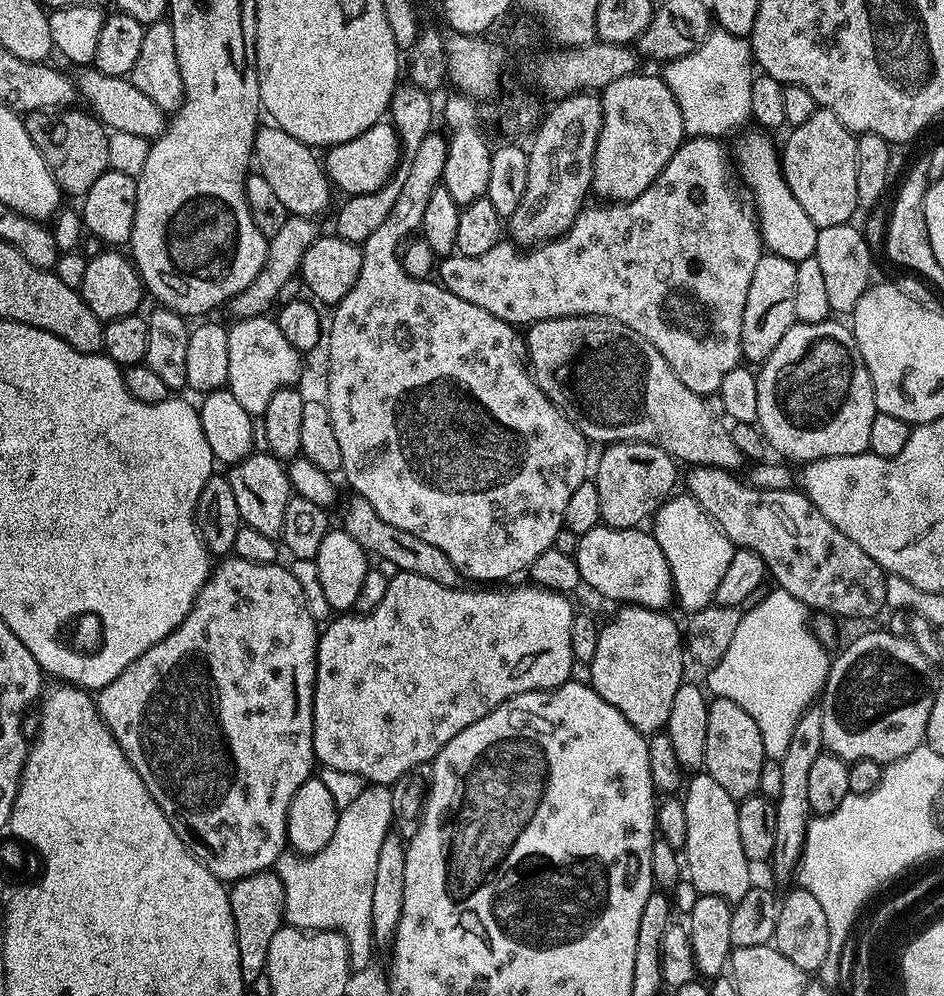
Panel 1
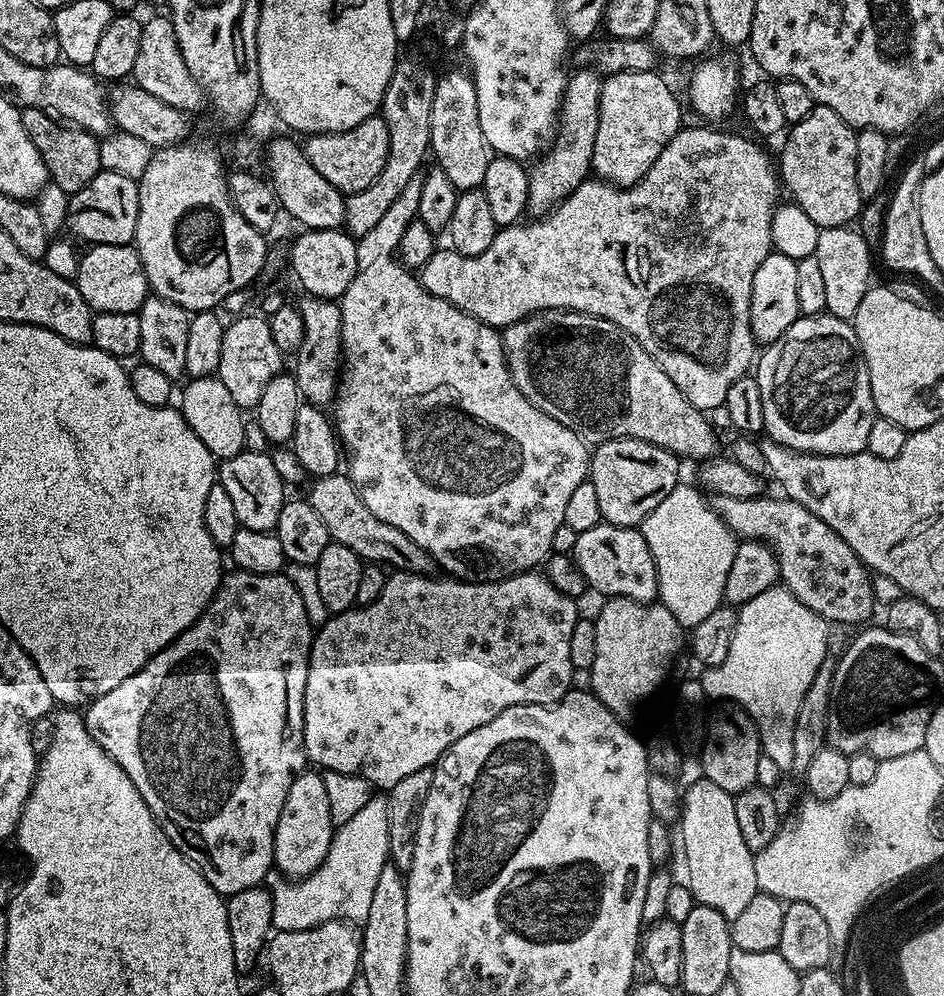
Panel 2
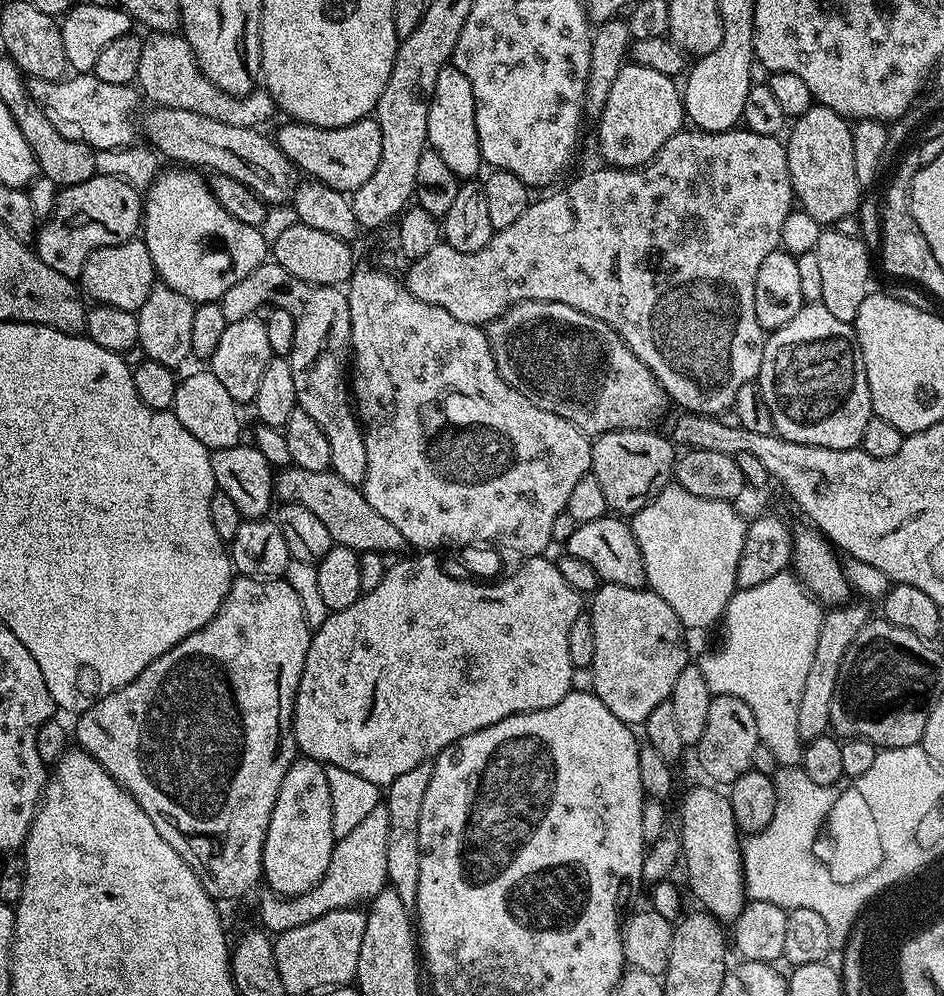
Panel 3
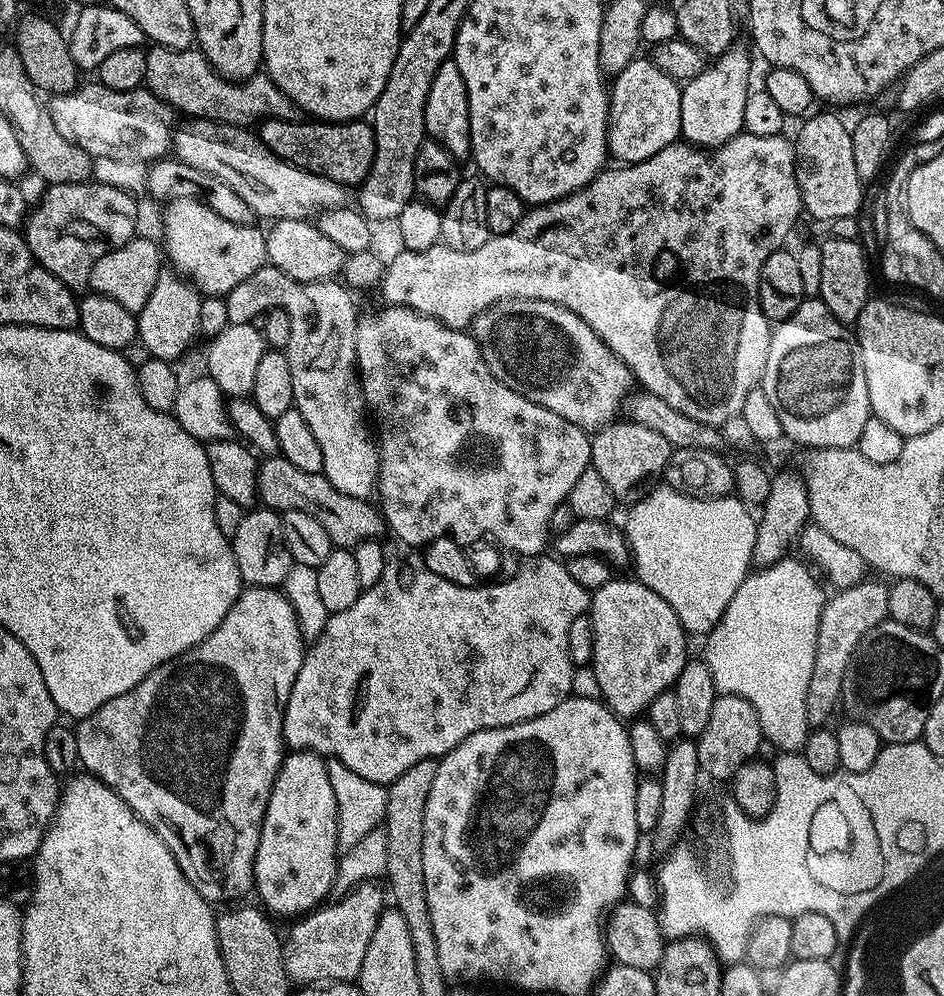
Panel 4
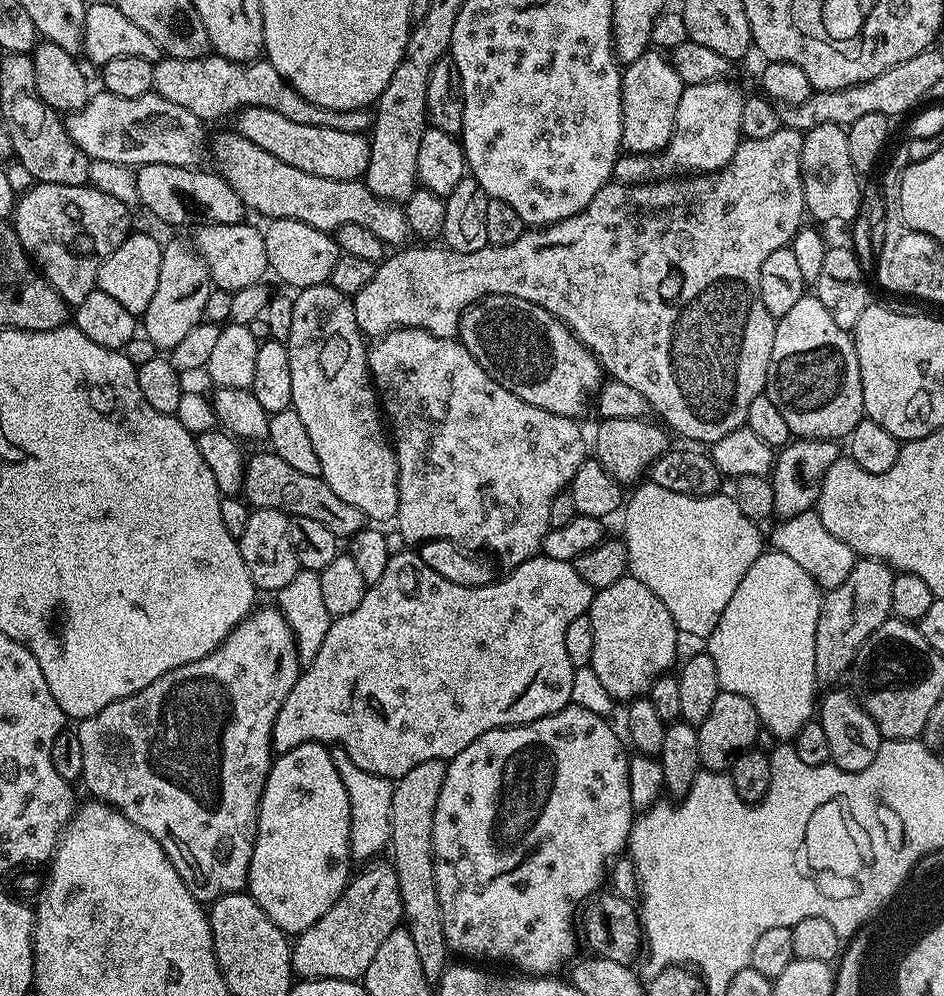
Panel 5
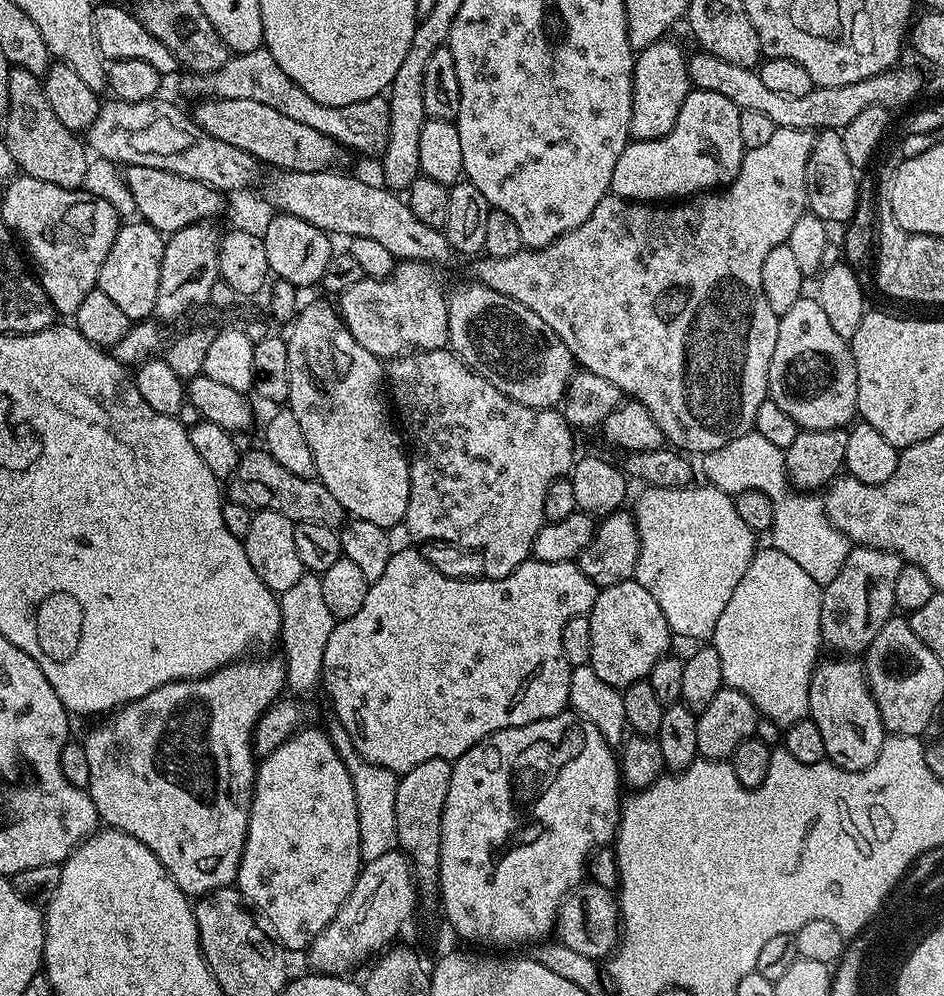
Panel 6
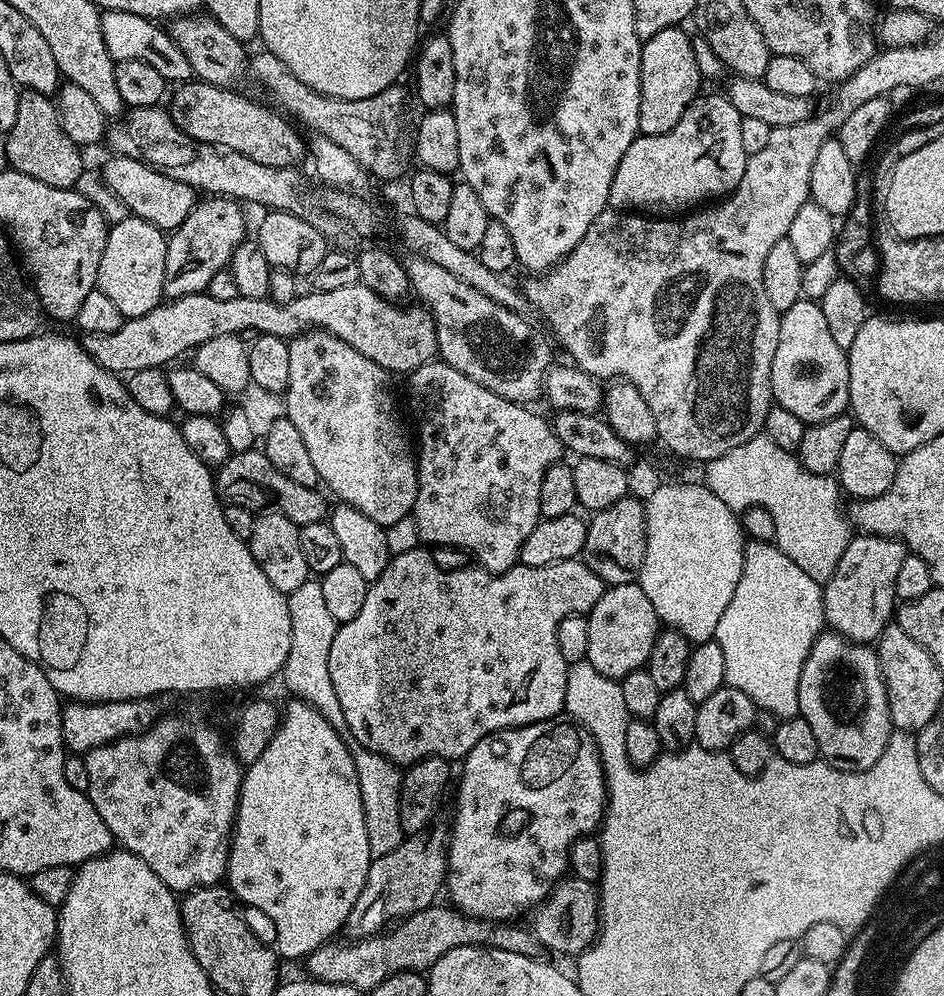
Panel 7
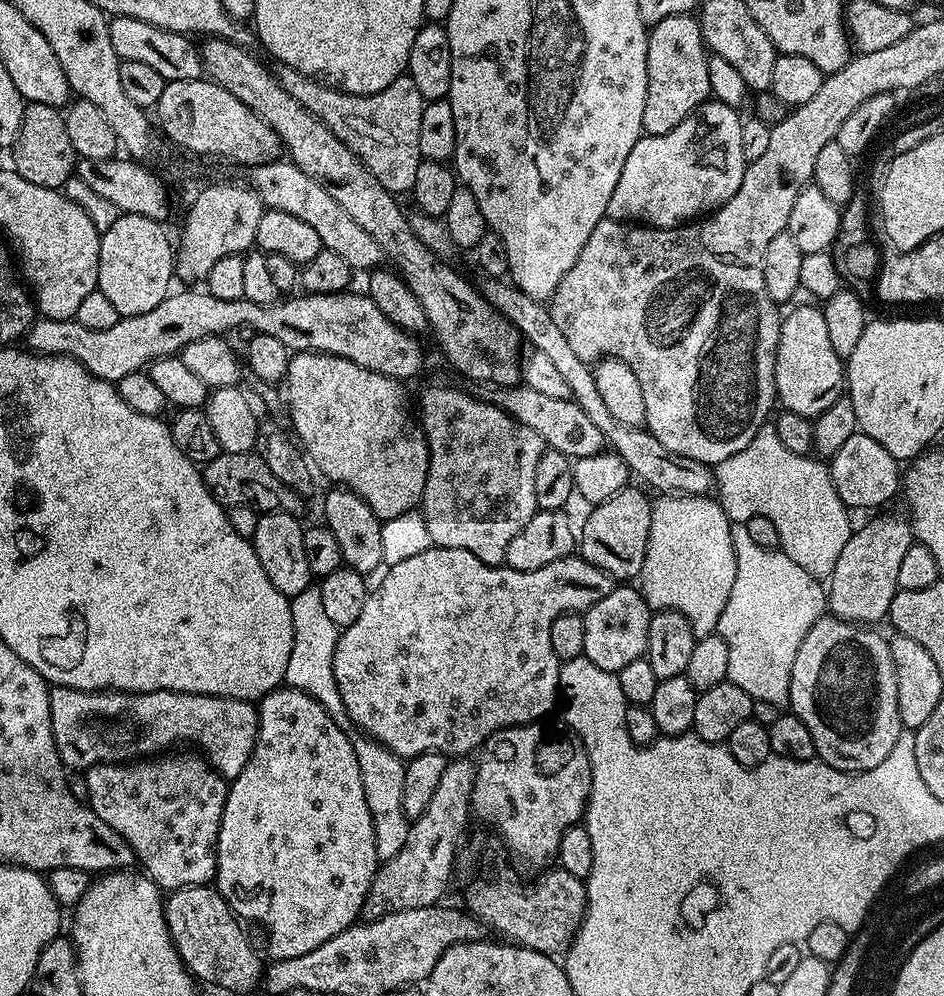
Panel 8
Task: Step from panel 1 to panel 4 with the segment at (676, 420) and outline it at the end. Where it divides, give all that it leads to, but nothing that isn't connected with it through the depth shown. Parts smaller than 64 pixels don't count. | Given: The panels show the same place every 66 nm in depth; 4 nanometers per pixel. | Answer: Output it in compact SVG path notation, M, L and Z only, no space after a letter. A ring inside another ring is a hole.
M503 300L472 319L470 335L476 339L490 374L494 374L498 382L510 386L510 390L522 394L522 398L530 398L530 402L554 410L558 418L566 418L566 422L574 422L574 426L585 430L599 430L617 419L622 399L630 390L628 367L594 330L590 330L590 326L586 326L586 322L582 322L582 318L578 318L578 314L545 300Z

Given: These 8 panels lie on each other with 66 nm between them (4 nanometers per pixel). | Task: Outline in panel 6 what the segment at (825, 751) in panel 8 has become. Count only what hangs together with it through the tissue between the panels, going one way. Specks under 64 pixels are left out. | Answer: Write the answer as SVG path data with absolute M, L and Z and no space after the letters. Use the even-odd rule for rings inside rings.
M832 658L817 663L816 669L812 672L810 682L810 706L808 716L818 726L822 734L822 743L826 746L827 763L837 764L842 770L851 772L861 772L866 770L878 758L882 750L882 742L885 738L884 723L878 714L878 706L874 702L872 695L868 693L868 680L864 677L864 665L856 658Z

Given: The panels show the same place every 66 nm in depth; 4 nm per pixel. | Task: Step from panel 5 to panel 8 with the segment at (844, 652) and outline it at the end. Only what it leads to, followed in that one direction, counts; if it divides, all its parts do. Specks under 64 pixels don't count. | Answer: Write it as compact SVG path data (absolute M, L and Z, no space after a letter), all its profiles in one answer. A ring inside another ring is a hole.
M884 514L873 515L873 520L853 531L826 584L826 604L831 615L851 624L872 626L877 623L875 620L887 617L890 602L894 602L898 591L898 566L914 542L907 515L880 515Z

